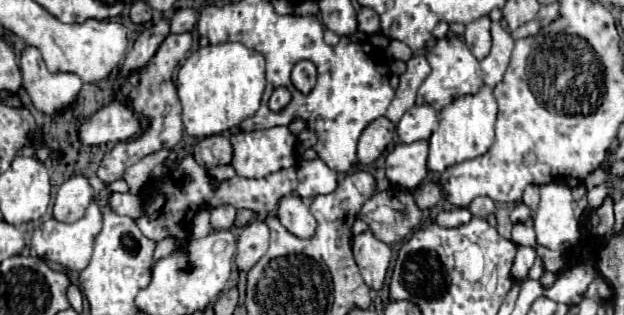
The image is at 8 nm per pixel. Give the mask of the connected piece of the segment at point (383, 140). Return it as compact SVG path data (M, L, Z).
M384 116L370 122L358 140L358 162L372 164L390 144L394 130L396 130L396 126Z

